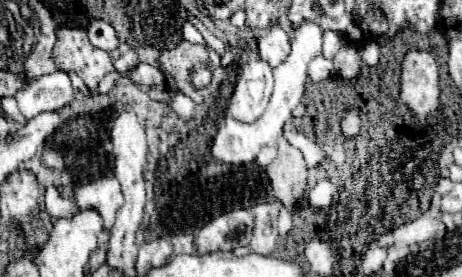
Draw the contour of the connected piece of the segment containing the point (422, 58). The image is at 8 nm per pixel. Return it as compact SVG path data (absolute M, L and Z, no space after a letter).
M410 51L402 61L400 97L418 119L424 119L438 109L438 67L432 63L434 59L426 51Z

